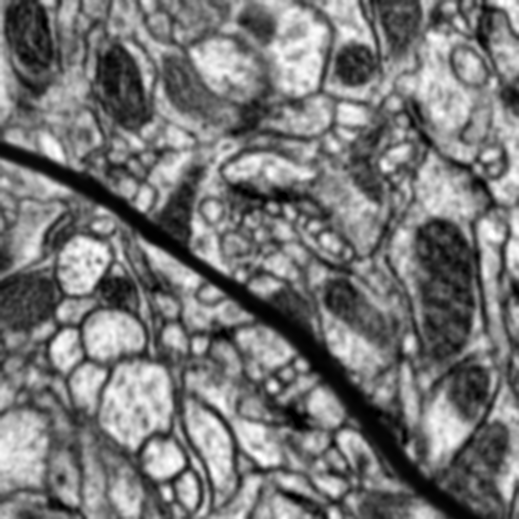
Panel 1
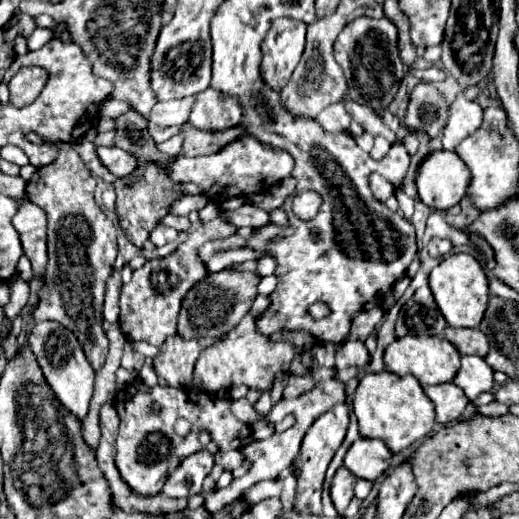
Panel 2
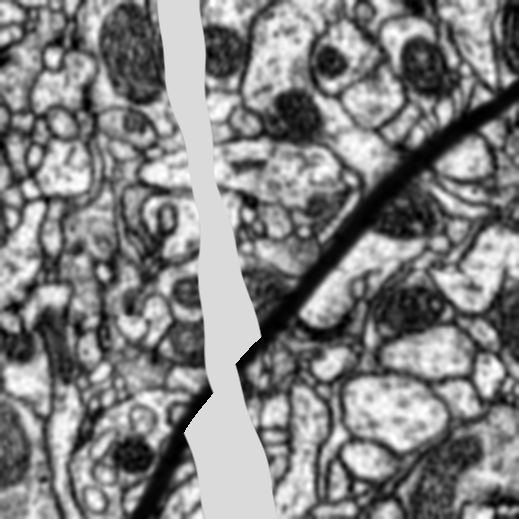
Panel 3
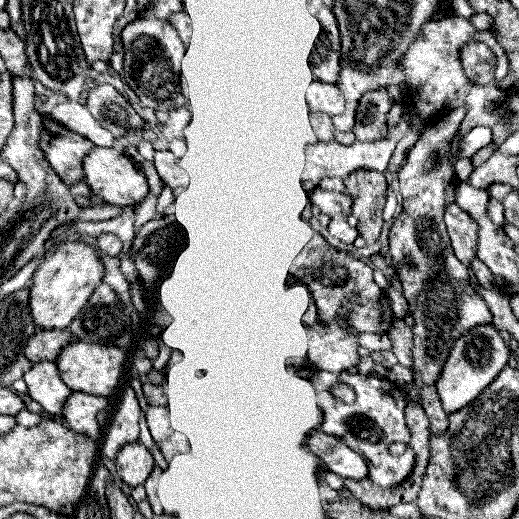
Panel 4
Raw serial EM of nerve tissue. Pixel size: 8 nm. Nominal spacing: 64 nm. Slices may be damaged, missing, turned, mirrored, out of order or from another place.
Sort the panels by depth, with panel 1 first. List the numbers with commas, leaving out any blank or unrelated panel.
1, 2, 4, 3

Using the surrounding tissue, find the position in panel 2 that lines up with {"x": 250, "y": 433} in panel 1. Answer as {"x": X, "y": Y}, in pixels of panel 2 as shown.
{"x": 286, "y": 442}

